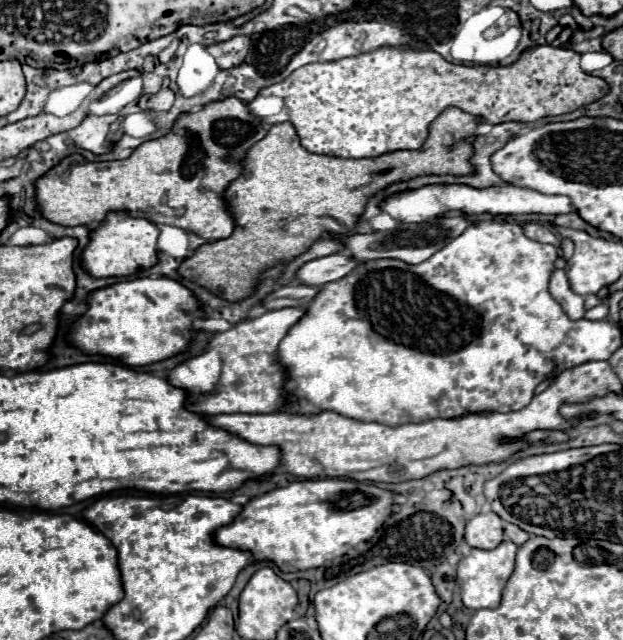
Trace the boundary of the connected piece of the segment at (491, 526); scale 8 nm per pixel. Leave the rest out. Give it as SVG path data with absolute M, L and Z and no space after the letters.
M497 513L475 515L465 529L465 539L471 547L493 549L503 541L503 519Z

